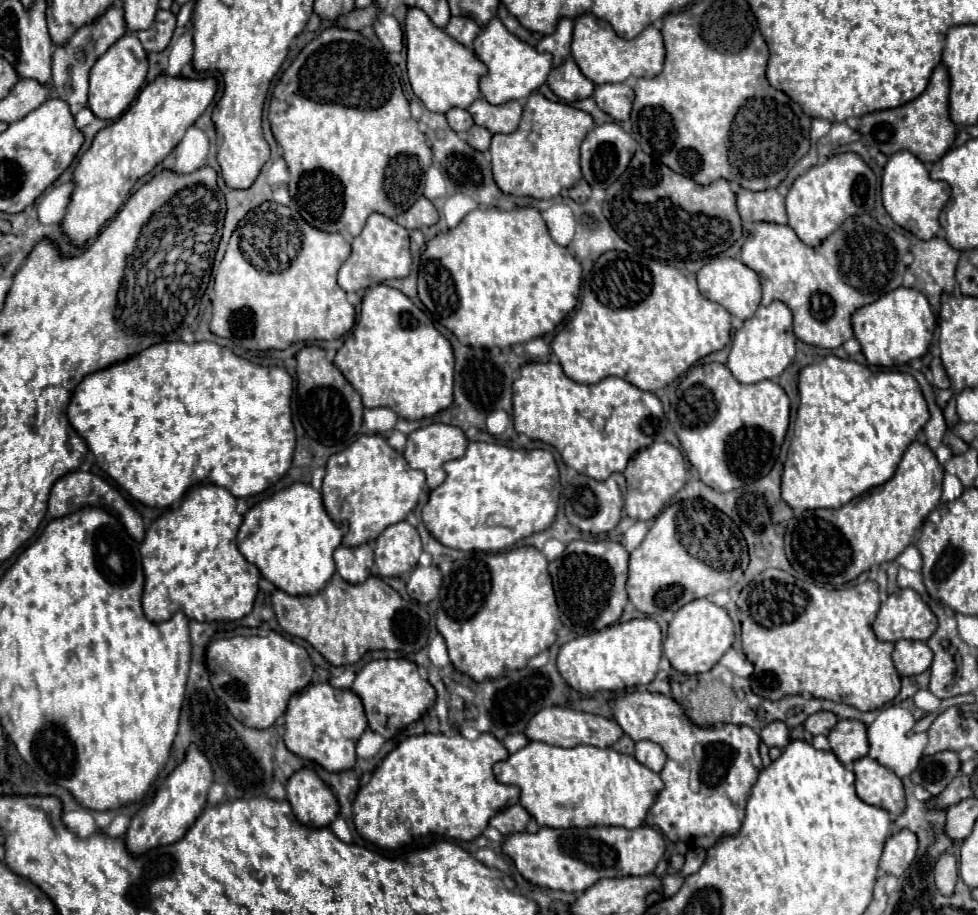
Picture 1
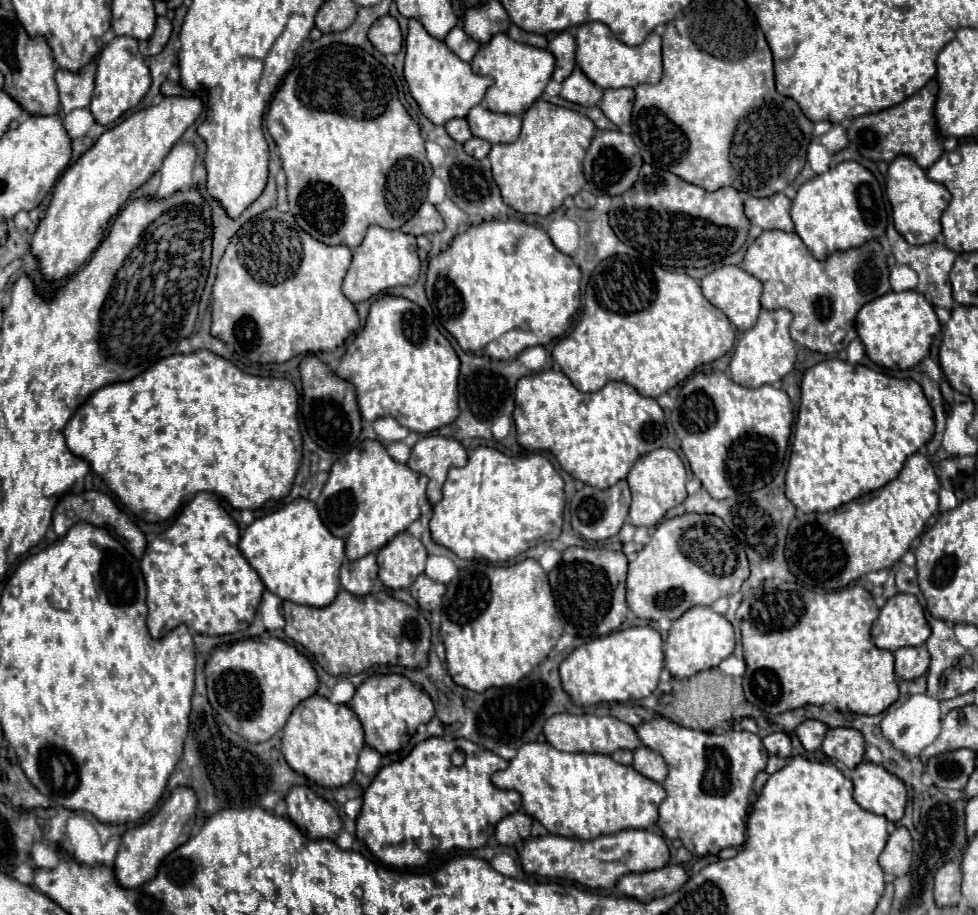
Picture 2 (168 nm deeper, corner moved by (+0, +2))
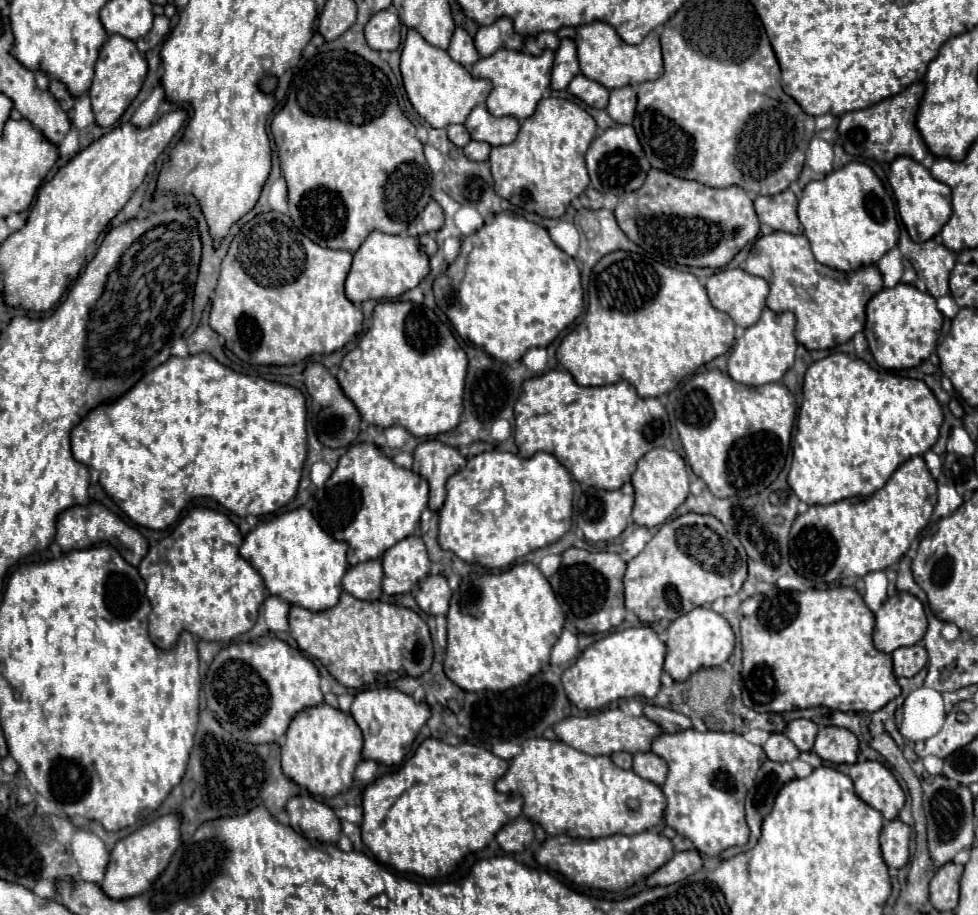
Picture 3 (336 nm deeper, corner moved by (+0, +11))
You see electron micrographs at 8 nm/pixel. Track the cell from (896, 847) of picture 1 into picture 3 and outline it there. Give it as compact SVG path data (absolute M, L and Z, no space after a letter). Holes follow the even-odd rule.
M894 818L884 824L882 834L880 834L880 846L884 860L890 868L902 868L908 864L910 852L910 826L904 824L902 820Z

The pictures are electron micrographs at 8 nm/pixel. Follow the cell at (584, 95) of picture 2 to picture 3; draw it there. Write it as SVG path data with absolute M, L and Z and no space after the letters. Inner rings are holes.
M578 74L578 76L570 82L568 92L570 92L572 96L580 98L586 106L598 108L598 110L604 110L604 108L606 108L608 96L610 96L610 92L608 92L602 84L594 82L594 80L588 80L588 78L582 76L582 74Z

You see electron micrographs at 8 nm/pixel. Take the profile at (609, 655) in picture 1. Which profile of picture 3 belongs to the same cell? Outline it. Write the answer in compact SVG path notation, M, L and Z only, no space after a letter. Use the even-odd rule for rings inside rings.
M628 628L622 632L612 632L602 640L588 646L582 656L564 670L562 684L568 700L578 710L600 710L602 706L616 702L620 698L654 698L660 690L660 674L664 666L666 644L658 638L658 634L648 628Z

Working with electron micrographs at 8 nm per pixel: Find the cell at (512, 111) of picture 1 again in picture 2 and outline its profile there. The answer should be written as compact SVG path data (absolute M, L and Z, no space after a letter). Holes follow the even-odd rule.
M476 105L468 113L468 123L474 137L486 139L492 145L494 143L512 143L520 135L522 117L520 115L506 115L506 113L494 113L486 109L484 105Z

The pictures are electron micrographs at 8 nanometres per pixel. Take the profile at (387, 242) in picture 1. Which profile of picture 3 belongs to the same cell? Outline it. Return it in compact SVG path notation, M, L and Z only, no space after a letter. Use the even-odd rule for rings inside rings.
M372 232L366 242L354 254L352 270L346 278L346 296L354 304L362 304L364 300L384 300L396 298L412 288L416 288L424 276L428 276L430 264L428 256L420 254L420 244L416 238L406 234L384 234Z

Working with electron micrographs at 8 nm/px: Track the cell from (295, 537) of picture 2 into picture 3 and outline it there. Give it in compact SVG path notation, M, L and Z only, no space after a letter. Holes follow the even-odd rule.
M306 508L284 512L268 522L260 522L240 546L240 556L256 568L272 596L310 612L324 612L338 604L342 576L348 570L348 544L328 536Z

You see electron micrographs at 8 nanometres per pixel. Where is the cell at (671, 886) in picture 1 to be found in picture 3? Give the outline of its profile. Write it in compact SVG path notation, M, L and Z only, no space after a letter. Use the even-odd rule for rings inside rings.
M766 760L762 764L762 768L758 770L758 776L754 780L754 788L746 796L746 822L750 826L750 840L744 847L732 847L724 850L721 853L722 858L726 859L754 847L762 832L764 816L768 816L768 812L772 812L776 792L780 792L780 788L784 784L788 784L788 780L794 780L794 778L796 778L796 774L788 762Z

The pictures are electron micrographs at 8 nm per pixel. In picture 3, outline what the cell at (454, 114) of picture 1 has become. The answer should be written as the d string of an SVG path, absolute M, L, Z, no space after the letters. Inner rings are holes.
M454 124L454 126L448 126L446 128L448 132L448 138L452 144L456 144L458 148L464 148L468 142L470 142L470 134L466 132L466 128L462 124Z

